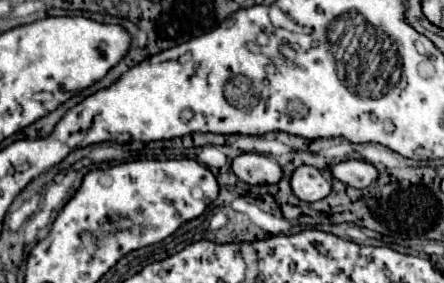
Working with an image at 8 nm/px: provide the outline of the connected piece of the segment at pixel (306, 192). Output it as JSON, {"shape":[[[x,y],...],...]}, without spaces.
{"shape":[[[312,166],[296,168],[290,178],[290,186],[302,202],[316,202],[330,194],[330,182],[322,176],[320,170]]]}

